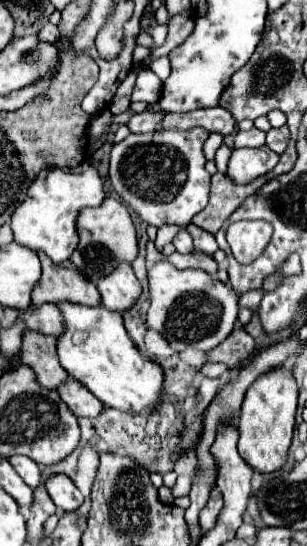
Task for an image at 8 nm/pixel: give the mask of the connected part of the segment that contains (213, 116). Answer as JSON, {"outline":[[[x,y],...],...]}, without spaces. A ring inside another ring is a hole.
{"outline":[[[215,106],[215,108],[205,108],[205,110],[195,110],[189,114],[167,114],[159,130],[191,130],[195,126],[205,128],[207,132],[217,132],[217,134],[231,134],[235,128],[235,120],[229,110]]]}

